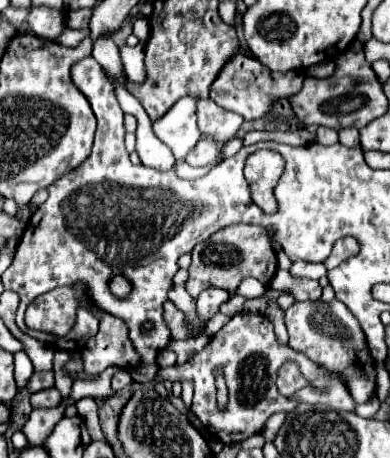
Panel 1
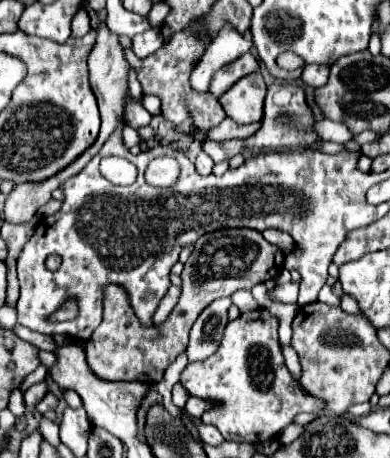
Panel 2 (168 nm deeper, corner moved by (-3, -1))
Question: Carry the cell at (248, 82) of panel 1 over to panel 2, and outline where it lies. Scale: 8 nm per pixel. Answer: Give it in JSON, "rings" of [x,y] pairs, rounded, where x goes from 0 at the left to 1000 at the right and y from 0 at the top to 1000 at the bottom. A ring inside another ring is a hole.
{"rings":[[[667,157],[615,170],[605,188],[579,197],[559,218],[585,249],[610,271],[646,271],[672,262],[672,231],[682,210],[682,183]],[[636,262],[636,266],[631,266]]]}

